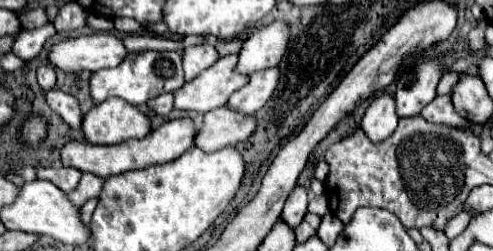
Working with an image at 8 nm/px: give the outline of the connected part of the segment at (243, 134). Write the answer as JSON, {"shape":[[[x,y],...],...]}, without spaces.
{"shape":[[[217,108],[209,114],[203,114],[203,122],[195,134],[195,146],[207,152],[215,152],[227,146],[237,146],[253,134],[255,118],[233,114],[229,108]]]}

